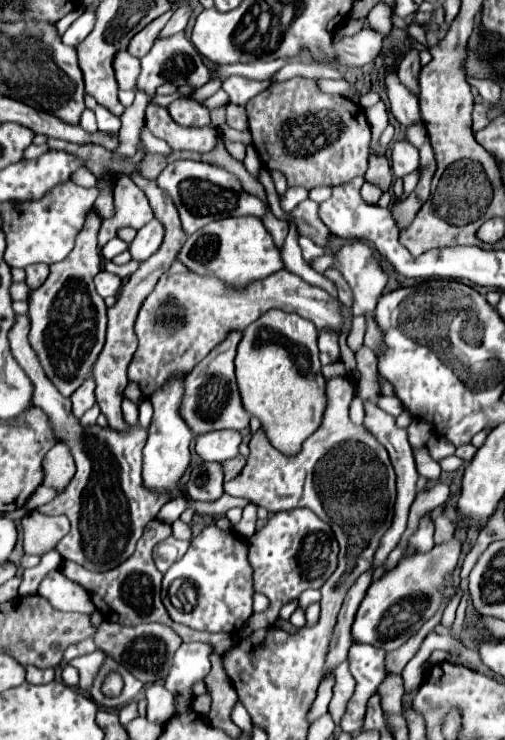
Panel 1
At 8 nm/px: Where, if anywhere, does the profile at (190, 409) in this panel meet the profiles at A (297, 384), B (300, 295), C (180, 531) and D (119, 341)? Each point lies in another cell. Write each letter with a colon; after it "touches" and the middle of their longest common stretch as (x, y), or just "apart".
A: touches (235, 378)
B: touches (213, 347)
C: apart
D: apart

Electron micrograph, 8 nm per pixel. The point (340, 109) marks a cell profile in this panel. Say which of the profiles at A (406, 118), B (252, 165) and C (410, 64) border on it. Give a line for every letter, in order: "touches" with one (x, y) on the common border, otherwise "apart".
A: apart
B: touches (258, 154)
C: apart

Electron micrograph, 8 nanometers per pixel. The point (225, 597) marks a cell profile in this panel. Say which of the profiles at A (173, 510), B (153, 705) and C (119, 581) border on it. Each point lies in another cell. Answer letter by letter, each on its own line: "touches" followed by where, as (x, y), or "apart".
A: apart
B: apart
C: touches (183, 623)

